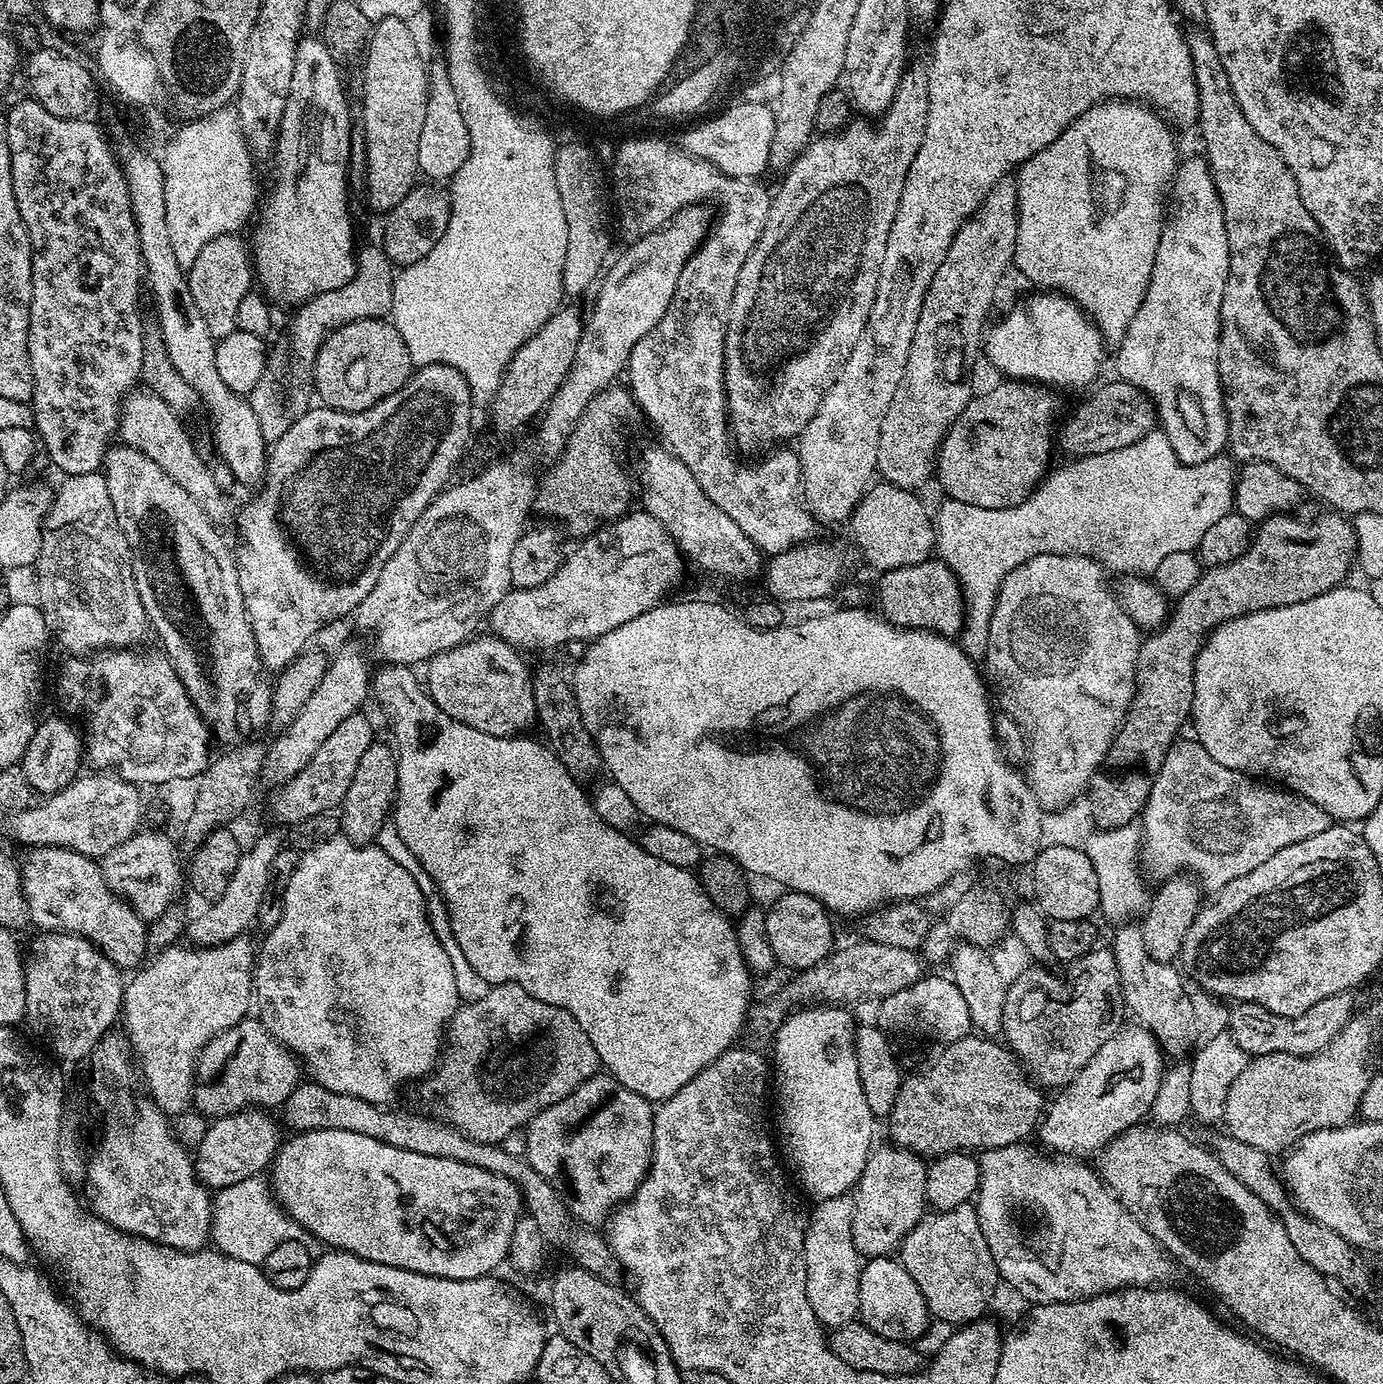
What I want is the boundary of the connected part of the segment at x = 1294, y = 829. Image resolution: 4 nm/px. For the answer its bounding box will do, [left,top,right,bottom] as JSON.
[1140,738,1333,894]

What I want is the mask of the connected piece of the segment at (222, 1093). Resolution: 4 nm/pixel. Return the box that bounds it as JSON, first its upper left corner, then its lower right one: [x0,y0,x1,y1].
[192,1018,302,1118]

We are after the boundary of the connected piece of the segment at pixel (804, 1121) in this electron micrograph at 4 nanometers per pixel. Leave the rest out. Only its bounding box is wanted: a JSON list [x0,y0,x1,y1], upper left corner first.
[774,1002,874,1201]

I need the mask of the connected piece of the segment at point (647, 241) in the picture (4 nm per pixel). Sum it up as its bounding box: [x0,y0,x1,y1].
[532,203,710,458]

